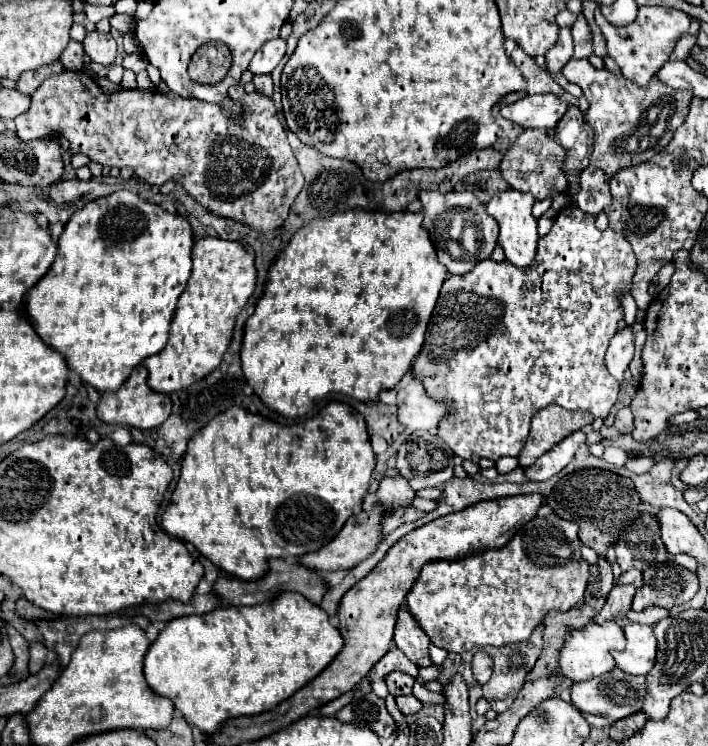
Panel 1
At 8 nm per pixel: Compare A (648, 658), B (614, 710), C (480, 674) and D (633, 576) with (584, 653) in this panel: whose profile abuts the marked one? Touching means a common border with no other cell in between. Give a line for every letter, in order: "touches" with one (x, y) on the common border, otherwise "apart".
A: touches (620, 649)
B: touches (594, 676)
C: apart
D: apart

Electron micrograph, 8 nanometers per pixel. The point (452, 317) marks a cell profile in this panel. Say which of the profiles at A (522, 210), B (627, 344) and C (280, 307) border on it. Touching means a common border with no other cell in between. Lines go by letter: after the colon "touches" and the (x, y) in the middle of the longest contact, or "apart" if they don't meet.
A: touches (530, 263)
B: touches (605, 360)
C: touches (428, 323)

